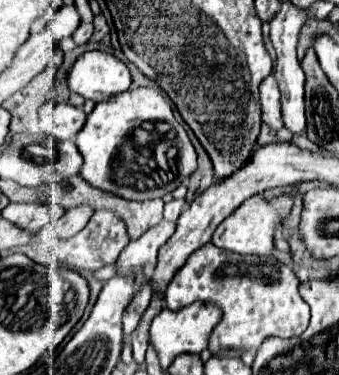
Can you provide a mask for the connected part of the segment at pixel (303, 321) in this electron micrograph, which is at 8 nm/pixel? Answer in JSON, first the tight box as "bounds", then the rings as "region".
{"bounds":[166,242,310,352],"region":[[[212,242],[206,246],[200,246],[198,252],[190,254],[186,264],[172,276],[168,288],[166,288],[166,308],[170,310],[180,310],[188,306],[194,300],[200,302],[212,302],[222,310],[222,318],[218,326],[212,330],[210,336],[210,352],[218,352],[220,348],[244,348],[244,350],[256,350],[264,338],[268,336],[280,336],[280,338],[290,338],[290,336],[300,336],[308,322],[310,322],[310,308],[298,294],[298,276],[294,272],[278,262],[274,256],[264,256],[262,260],[258,256],[242,256],[226,250],[218,250]]]}

